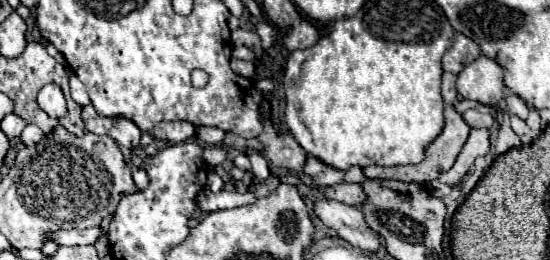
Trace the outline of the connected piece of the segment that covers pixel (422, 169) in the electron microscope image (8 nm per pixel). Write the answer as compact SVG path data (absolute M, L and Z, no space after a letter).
M446 106L446 126L444 126L444 130L440 132L440 136L428 146L426 158L424 158L420 164L416 164L416 166L412 166L412 164L408 164L408 166L394 166L394 168L368 166L368 168L364 170L364 174L366 174L366 178L370 178L370 180L402 180L402 182L428 184L428 182L436 180L442 172L446 172L446 170L452 168L452 164L454 164L458 152L462 150L462 146L464 146L464 142L466 142L466 138L468 138L468 132L470 132L470 126L464 122L464 118L462 118L452 106Z

